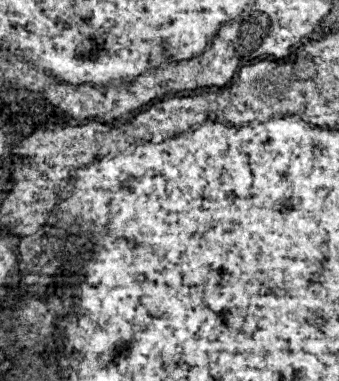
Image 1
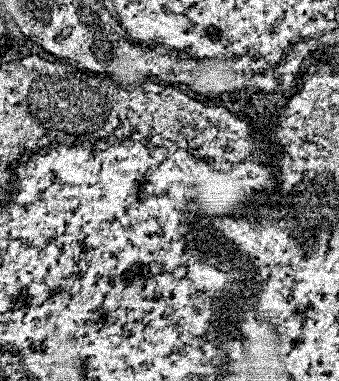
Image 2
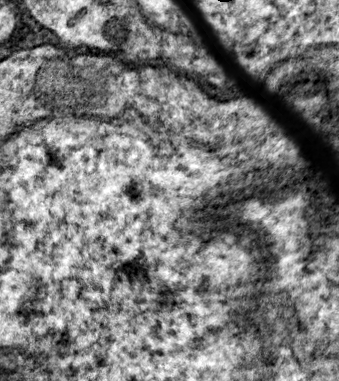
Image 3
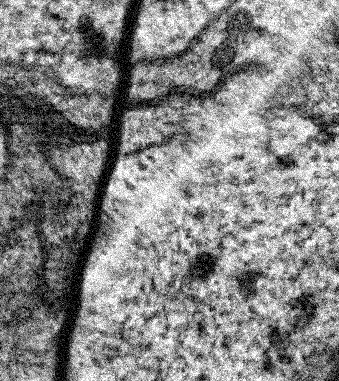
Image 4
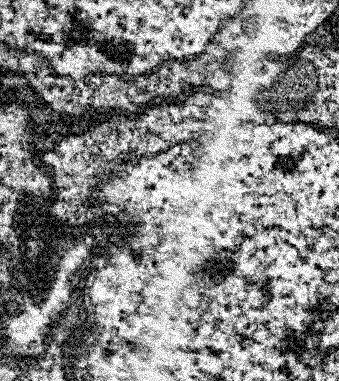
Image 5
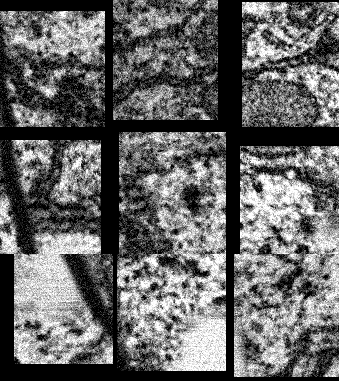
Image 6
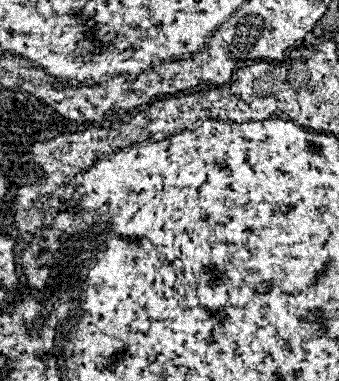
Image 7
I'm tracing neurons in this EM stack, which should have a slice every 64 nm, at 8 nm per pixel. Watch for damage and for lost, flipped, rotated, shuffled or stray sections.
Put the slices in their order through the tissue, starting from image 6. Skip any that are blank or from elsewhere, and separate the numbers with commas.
6, 2, 3, 5, 4, 7, 1

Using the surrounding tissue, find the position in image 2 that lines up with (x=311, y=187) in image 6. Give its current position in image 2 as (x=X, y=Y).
(x=39, y=168)

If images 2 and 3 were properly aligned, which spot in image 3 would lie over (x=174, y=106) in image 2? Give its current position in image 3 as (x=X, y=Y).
(x=187, y=101)

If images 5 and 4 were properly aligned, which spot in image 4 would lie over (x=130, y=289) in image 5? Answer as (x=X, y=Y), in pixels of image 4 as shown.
(x=133, y=276)

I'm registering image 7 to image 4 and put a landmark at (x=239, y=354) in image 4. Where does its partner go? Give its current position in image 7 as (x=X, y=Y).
(x=253, y=365)

